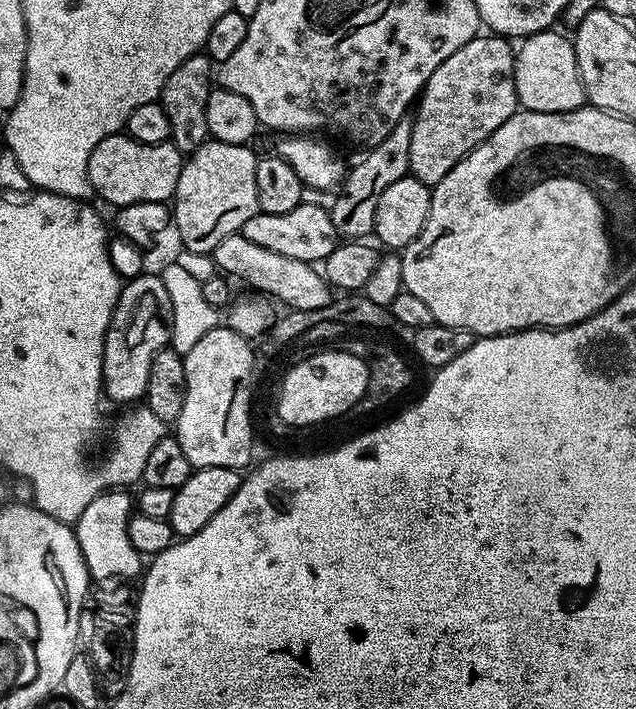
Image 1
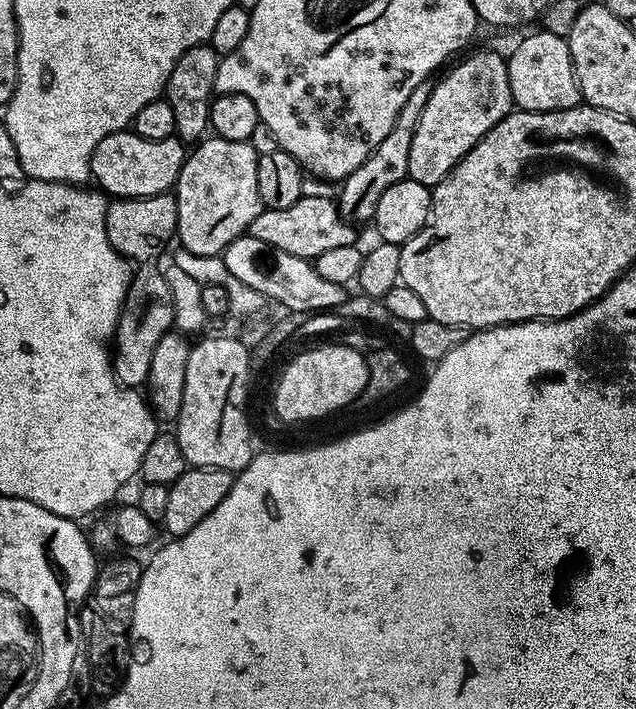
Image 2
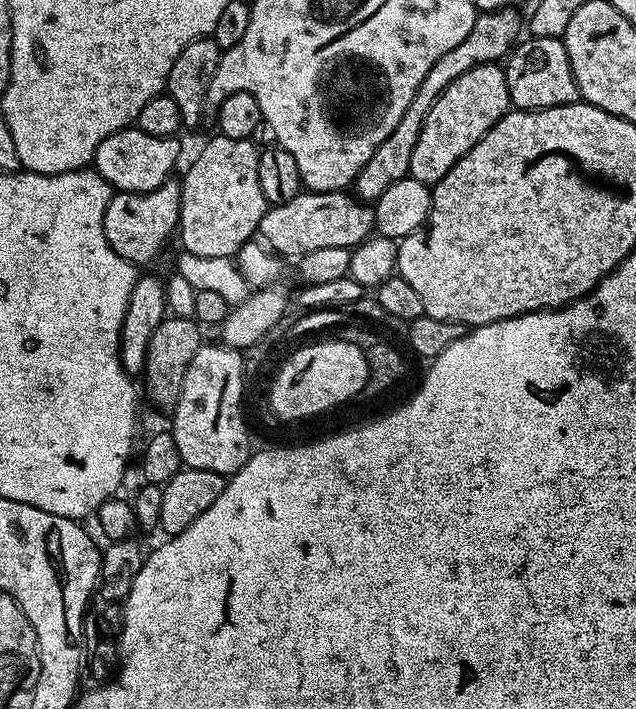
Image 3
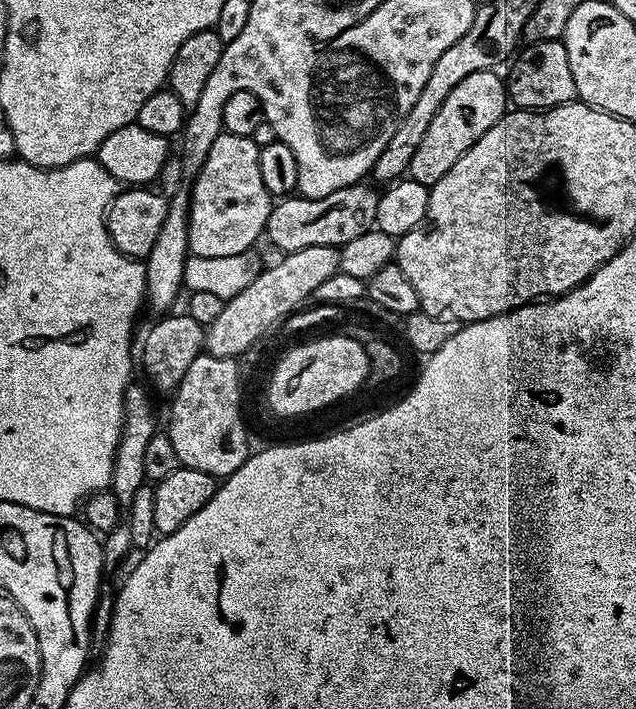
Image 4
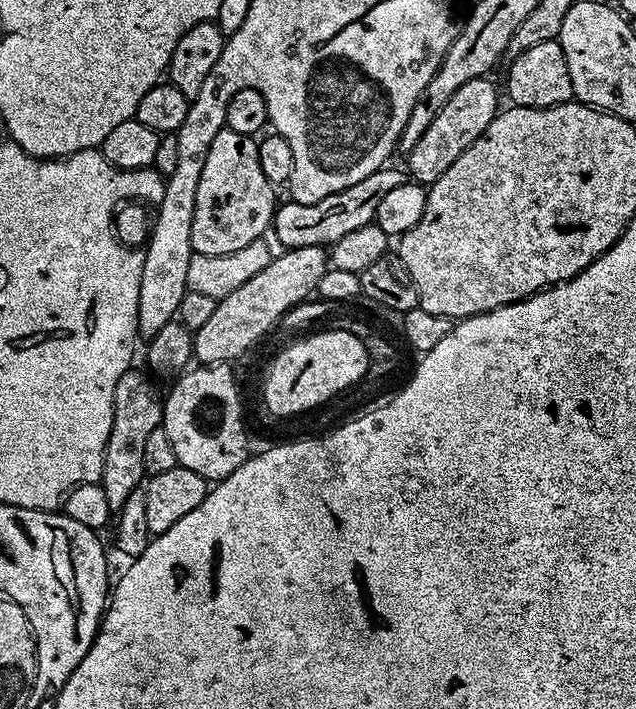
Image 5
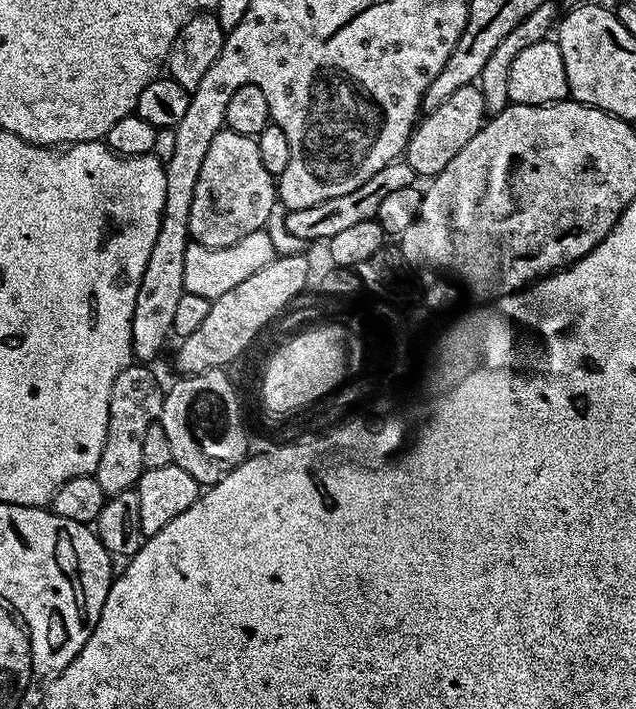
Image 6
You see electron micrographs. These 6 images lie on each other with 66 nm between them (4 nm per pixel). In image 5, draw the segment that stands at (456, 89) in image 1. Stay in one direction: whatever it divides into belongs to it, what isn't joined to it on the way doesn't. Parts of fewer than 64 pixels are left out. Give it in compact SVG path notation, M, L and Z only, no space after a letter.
M481 78L474 82L466 82L442 110L438 110L438 115L434 122L430 122L430 127L426 129L426 134L418 138L418 146L406 154L408 168L406 172L417 184L430 186L458 162L458 158L472 145L475 140L490 126L490 122L496 117L498 105L496 105L496 88L491 84L491 79Z

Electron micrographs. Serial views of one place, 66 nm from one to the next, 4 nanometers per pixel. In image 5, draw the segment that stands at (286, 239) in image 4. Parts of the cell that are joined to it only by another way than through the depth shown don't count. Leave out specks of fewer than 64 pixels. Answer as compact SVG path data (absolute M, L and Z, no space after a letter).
M393 166L380 168L370 178L362 178L362 182L354 182L354 186L346 186L346 190L338 190L338 194L330 194L330 198L322 198L322 202L299 204L289 199L277 207L275 216L272 217L271 231L276 232L276 240L285 249L305 248L318 246L324 248L338 238L359 230L360 227L373 223L376 218L378 205L381 204L385 194L394 190L394 186L405 183L406 176Z

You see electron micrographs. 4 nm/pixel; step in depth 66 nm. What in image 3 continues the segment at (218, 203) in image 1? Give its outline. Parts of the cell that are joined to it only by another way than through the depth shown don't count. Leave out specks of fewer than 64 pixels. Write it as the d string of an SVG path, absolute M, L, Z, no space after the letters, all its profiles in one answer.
M219 134L196 156L196 161L182 176L181 214L178 227L178 238L189 256L202 258L235 257L243 244L249 243L257 235L260 223L266 211L266 201L262 186L258 182L258 162L260 152L252 140L226 138Z

